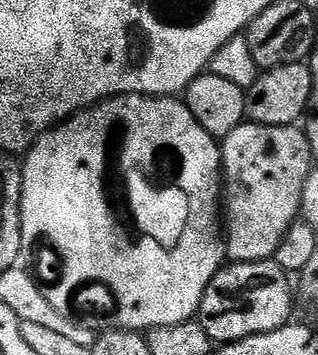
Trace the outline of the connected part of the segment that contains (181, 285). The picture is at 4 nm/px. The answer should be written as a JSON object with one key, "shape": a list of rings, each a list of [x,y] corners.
{"shape":[[[144,95],[111,97],[82,109],[52,129],[46,129],[28,149],[29,154],[25,161],[23,157],[21,165],[21,255],[39,291],[51,307],[55,307],[67,319],[96,331],[148,331],[194,320],[198,316],[207,287],[226,264],[227,245],[223,240],[223,225],[219,220],[219,206],[223,201],[221,145],[218,138],[210,135],[197,122],[195,115],[191,115],[184,100]]]}

